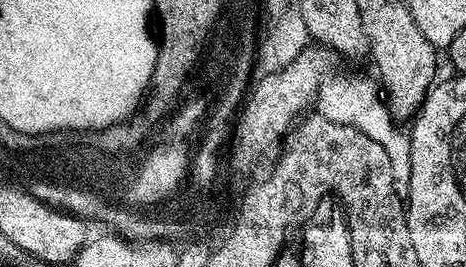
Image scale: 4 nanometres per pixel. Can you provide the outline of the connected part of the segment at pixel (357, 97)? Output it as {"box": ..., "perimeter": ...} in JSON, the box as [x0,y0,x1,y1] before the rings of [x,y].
{"box":[319,78,411,198],"perimeter":[[[364,78],[355,84],[323,83],[319,89],[320,101],[327,107],[321,109],[322,115],[336,123],[348,124],[371,136],[388,153],[395,180],[395,191],[403,198],[409,197],[411,186],[411,142],[409,133],[397,128],[396,120],[391,114],[382,95],[381,85],[375,78]]]}

